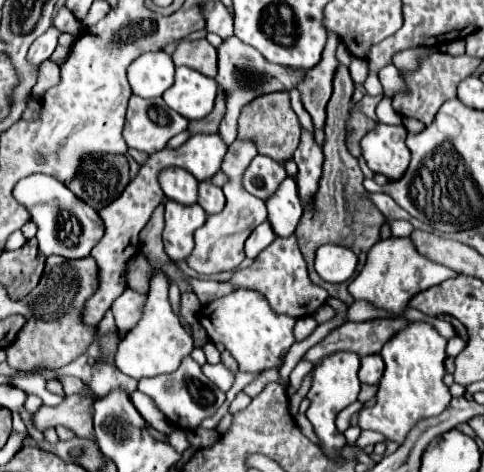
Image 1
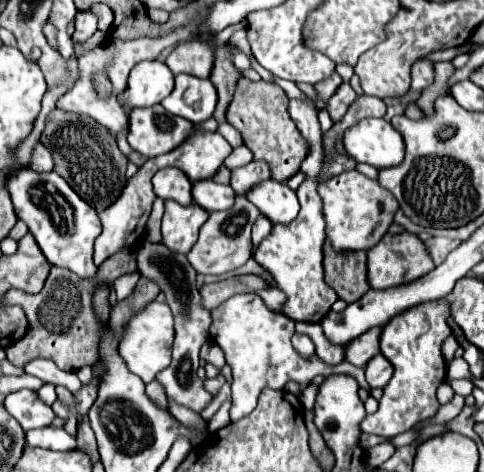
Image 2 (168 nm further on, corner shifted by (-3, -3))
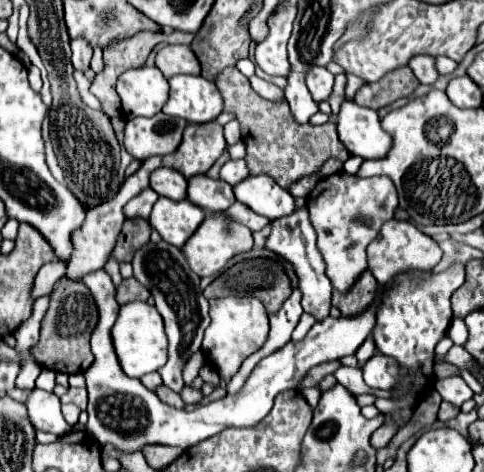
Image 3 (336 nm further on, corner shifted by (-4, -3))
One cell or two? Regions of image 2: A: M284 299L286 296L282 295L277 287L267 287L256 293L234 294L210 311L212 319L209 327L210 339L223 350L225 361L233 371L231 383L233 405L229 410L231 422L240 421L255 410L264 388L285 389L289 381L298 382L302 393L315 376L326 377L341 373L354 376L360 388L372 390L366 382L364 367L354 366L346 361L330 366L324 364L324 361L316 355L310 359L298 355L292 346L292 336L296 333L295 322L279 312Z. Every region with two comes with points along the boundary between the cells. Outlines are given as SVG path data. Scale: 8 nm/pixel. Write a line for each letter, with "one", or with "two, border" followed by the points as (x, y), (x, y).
A: two, border (256, 292), (271, 309), (278, 312)

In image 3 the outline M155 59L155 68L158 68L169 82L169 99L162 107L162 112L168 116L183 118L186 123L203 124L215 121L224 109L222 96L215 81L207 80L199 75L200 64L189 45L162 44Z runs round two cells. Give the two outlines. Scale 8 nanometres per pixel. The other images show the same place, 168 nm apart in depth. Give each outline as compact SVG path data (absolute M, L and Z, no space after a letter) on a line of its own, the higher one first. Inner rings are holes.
M162 44L155 59L155 68L167 79L177 74L199 75L201 72L198 58L189 45Z
M177 74L168 79L169 99L167 100L162 112L168 116L183 118L186 123L203 124L212 122L223 112L223 99L216 87L215 81L207 80L201 75Z

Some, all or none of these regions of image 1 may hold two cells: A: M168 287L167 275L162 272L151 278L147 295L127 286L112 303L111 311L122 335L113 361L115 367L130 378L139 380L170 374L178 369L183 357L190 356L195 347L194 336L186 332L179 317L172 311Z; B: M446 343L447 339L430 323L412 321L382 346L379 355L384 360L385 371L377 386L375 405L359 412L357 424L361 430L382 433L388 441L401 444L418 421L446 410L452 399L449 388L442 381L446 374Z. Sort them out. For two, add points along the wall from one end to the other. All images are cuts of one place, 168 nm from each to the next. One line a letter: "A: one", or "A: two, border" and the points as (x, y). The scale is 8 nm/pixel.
A: two, border (147, 295), (141, 317), (122, 335)
B: one

